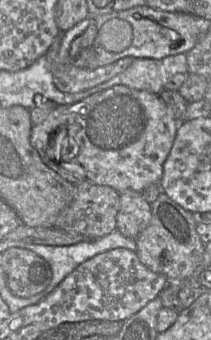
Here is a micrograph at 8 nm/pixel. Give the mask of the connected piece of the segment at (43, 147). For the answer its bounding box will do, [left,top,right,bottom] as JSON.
[30,85,179,193]

